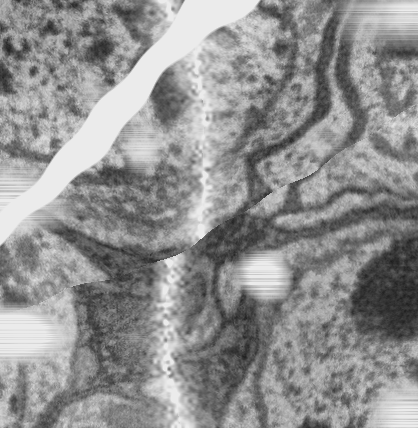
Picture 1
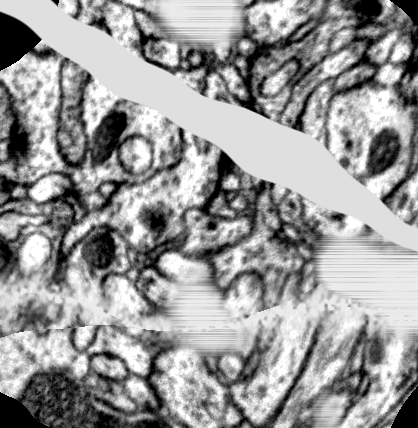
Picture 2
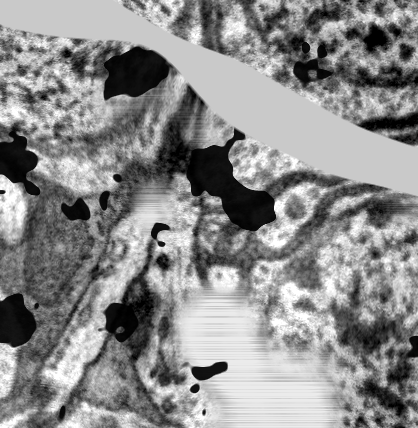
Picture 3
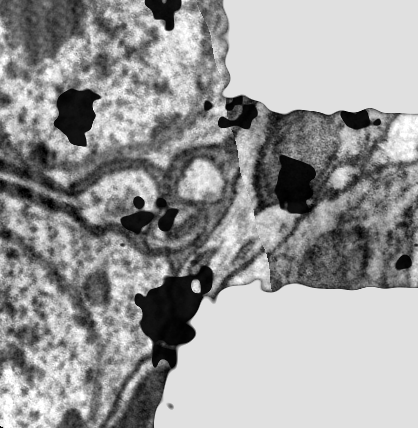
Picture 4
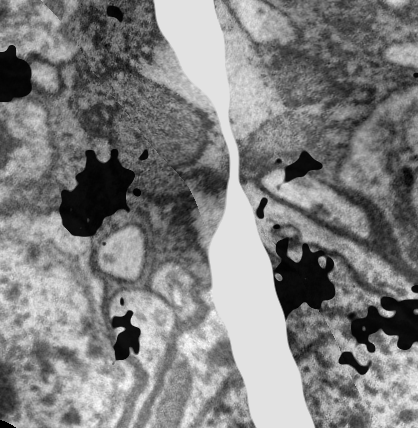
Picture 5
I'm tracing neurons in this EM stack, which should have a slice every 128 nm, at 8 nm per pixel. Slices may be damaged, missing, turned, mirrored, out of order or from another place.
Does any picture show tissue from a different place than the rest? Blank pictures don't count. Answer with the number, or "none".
2

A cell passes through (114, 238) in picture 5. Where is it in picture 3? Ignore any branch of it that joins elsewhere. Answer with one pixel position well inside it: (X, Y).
(222, 279)

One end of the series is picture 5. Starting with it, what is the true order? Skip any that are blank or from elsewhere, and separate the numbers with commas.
5, 4, 3, 1

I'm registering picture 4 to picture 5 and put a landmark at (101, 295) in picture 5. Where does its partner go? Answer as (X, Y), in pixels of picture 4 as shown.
(147, 149)

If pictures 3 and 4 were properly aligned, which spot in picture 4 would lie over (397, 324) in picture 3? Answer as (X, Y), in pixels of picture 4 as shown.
(83, 60)

